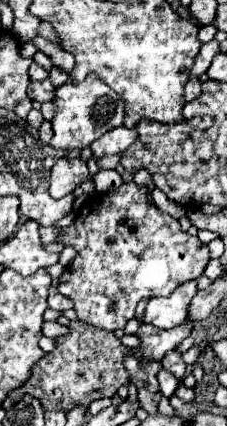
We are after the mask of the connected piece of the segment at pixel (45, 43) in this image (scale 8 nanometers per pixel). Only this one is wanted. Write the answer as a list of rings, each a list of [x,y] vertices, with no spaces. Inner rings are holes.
[[[40,36],[34,37],[32,41],[39,50],[52,59],[53,66],[58,66],[68,73],[74,68],[75,59],[72,54]]]

